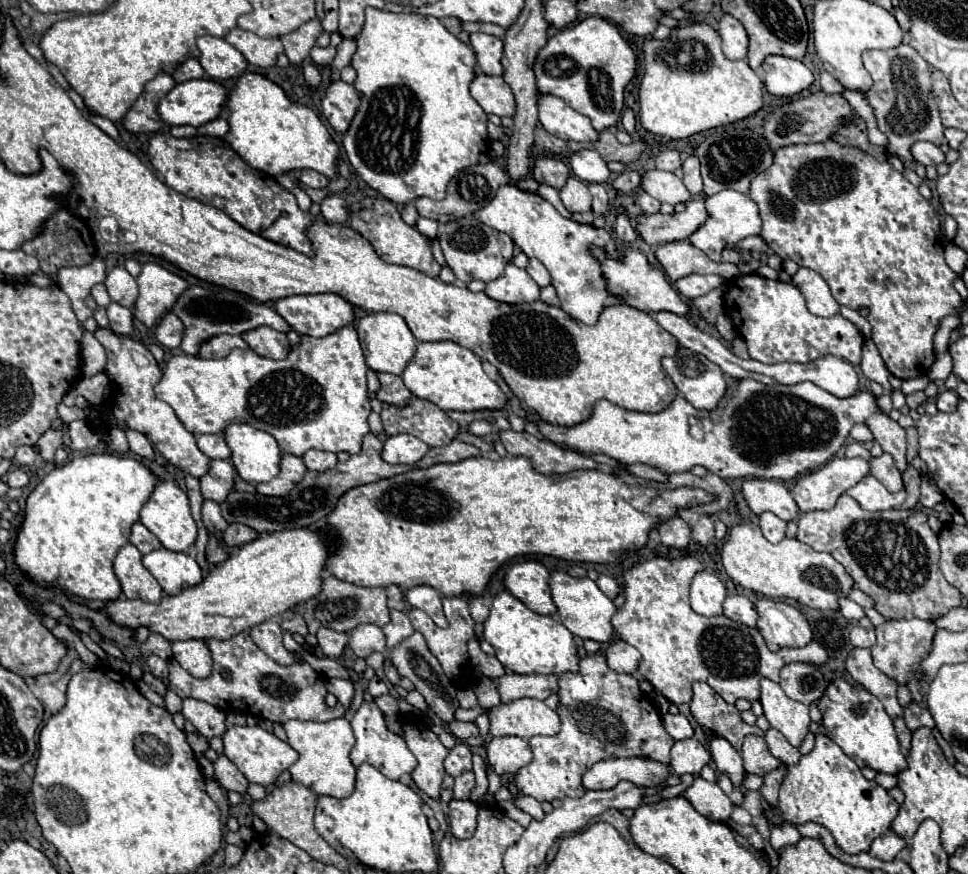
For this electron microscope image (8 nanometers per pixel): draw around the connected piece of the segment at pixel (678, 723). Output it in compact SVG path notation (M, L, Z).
M665 713L663 715L663 725L667 729L667 733L675 739L675 741L683 741L683 739L689 739L693 737L693 729L687 721L685 715L671 715L671 713Z

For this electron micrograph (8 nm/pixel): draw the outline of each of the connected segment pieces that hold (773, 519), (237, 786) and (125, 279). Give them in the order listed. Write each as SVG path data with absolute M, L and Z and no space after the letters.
M761 513L759 515L759 527L765 535L767 541L771 543L779 543L783 537L785 537L785 529L787 529L787 523L783 519L779 519L775 513Z
M219 755L217 757L217 761L213 763L213 769L215 769L215 779L219 781L219 785L223 789L235 791L239 795L245 795L247 793L249 781L245 779L245 775L225 755Z
M115 267L107 273L107 279L105 279L105 287L107 287L107 293L109 297L131 309L135 305L135 299L137 299L137 283L135 283L135 277L131 277L123 267Z

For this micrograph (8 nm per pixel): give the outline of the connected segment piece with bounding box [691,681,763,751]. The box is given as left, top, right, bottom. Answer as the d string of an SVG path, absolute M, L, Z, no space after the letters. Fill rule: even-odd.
M695 681L691 713L705 731L725 737L737 751L741 751L745 735L763 735L763 731L757 725L743 723L735 705L725 703L707 683Z

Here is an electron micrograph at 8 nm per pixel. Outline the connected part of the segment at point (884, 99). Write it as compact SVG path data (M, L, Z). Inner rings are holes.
M899 45L887 51L865 51L863 53L865 69L873 77L873 87L865 91L867 103L873 107L877 127L887 137L887 151L891 155L901 157L903 161L911 161L909 147L915 141L931 141L941 147L945 143L943 125L939 119L939 109L935 103L935 95L931 89L931 71L929 63L911 47Z

